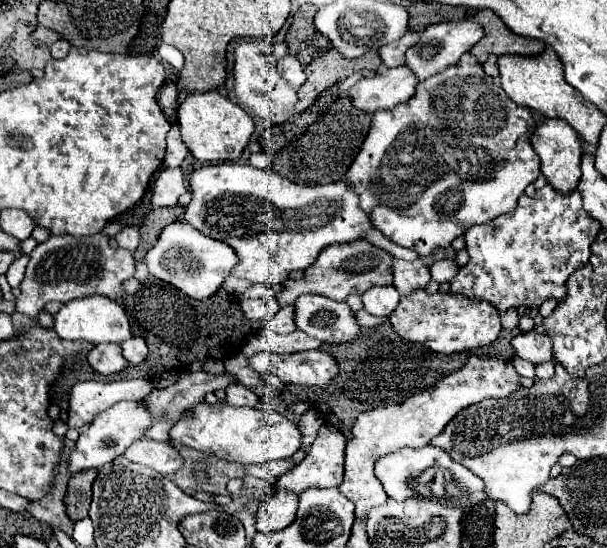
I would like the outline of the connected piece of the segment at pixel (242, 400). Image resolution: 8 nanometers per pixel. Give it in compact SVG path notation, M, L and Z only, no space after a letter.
M236 383L226 387L226 403L230 403L232 407L244 407L244 405L256 407L260 403L260 397L252 389L244 387L242 383Z

